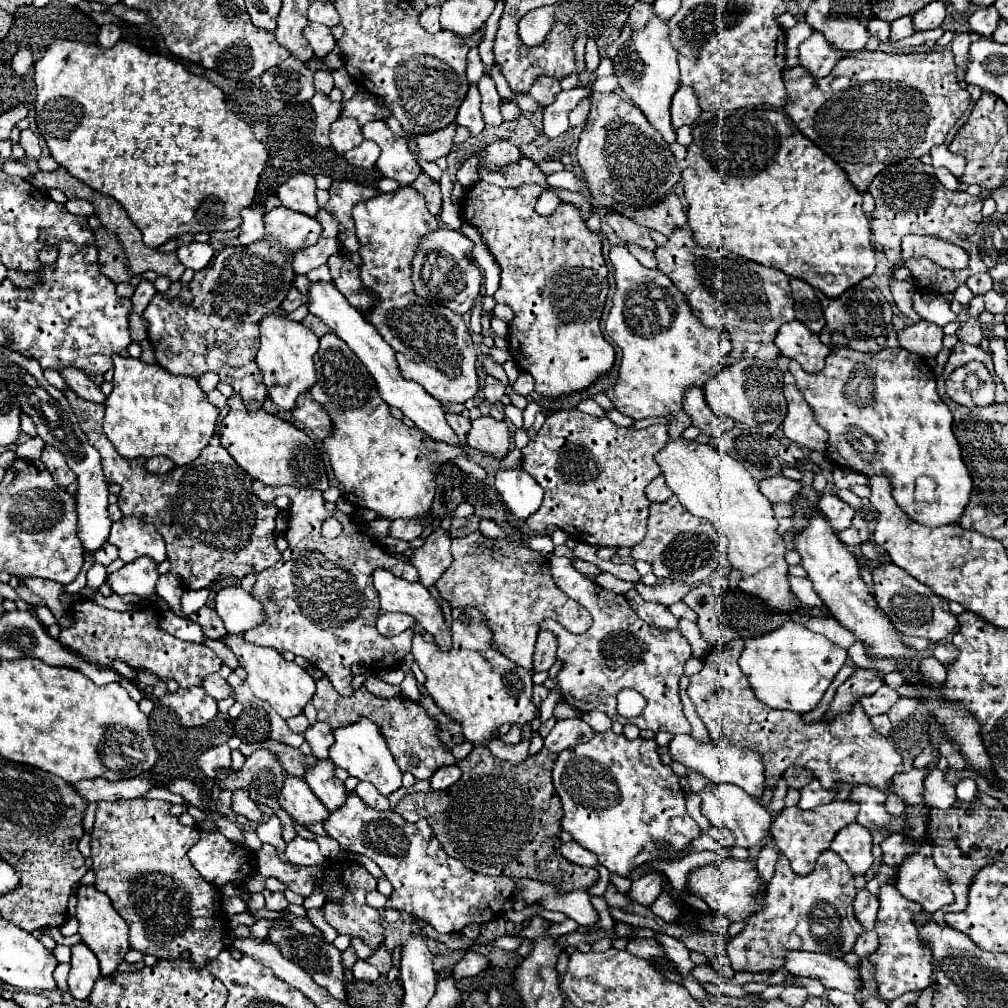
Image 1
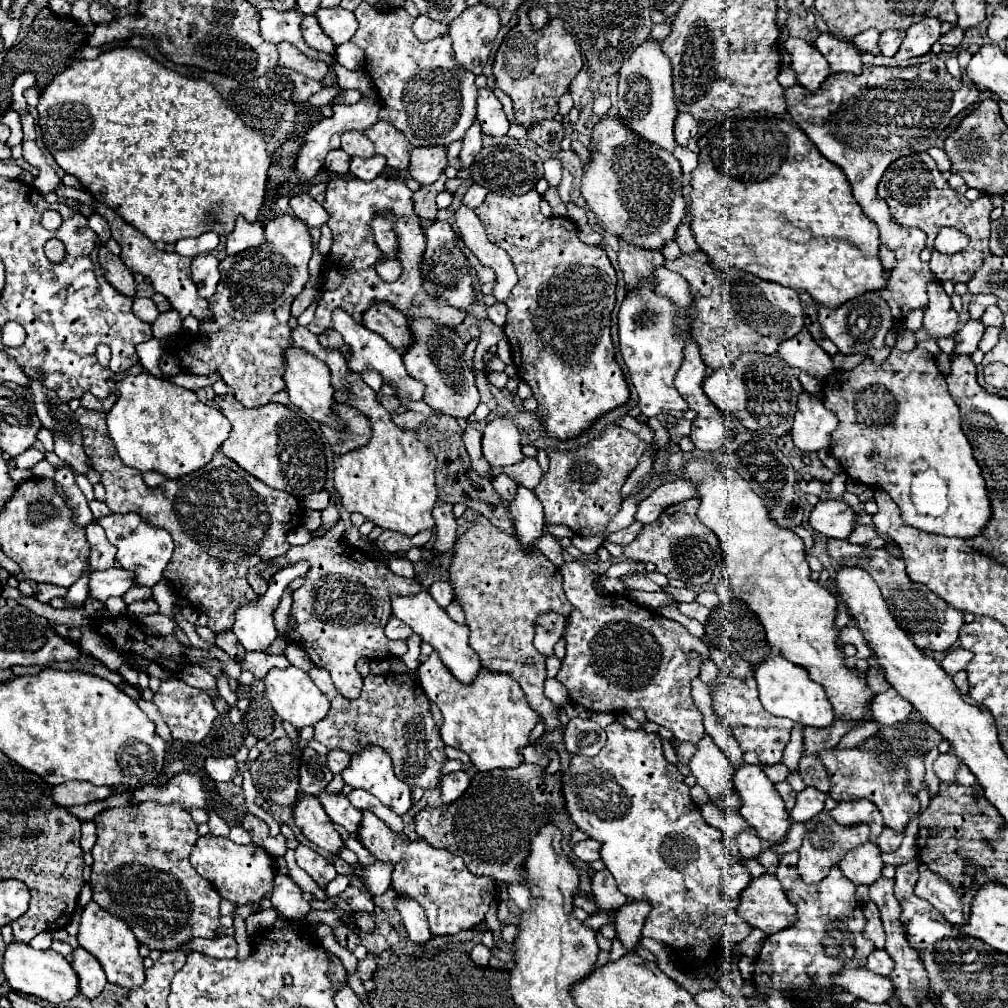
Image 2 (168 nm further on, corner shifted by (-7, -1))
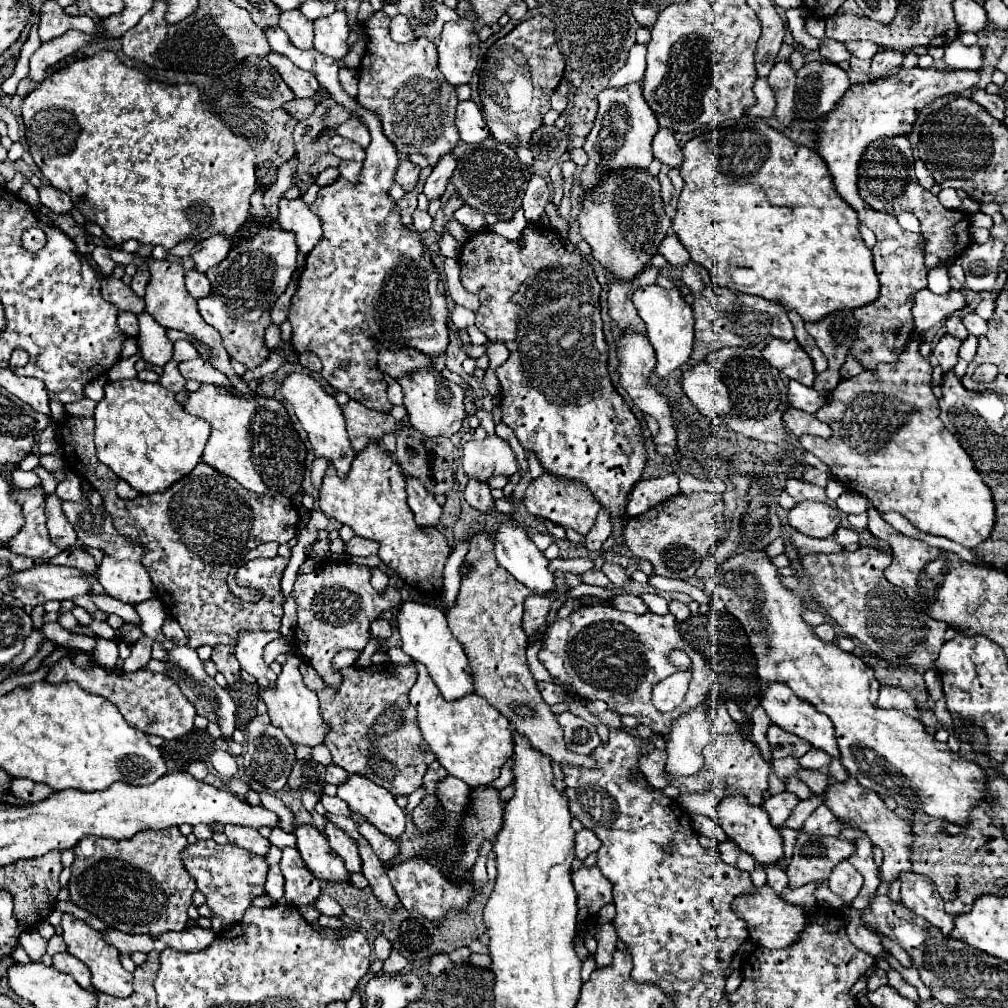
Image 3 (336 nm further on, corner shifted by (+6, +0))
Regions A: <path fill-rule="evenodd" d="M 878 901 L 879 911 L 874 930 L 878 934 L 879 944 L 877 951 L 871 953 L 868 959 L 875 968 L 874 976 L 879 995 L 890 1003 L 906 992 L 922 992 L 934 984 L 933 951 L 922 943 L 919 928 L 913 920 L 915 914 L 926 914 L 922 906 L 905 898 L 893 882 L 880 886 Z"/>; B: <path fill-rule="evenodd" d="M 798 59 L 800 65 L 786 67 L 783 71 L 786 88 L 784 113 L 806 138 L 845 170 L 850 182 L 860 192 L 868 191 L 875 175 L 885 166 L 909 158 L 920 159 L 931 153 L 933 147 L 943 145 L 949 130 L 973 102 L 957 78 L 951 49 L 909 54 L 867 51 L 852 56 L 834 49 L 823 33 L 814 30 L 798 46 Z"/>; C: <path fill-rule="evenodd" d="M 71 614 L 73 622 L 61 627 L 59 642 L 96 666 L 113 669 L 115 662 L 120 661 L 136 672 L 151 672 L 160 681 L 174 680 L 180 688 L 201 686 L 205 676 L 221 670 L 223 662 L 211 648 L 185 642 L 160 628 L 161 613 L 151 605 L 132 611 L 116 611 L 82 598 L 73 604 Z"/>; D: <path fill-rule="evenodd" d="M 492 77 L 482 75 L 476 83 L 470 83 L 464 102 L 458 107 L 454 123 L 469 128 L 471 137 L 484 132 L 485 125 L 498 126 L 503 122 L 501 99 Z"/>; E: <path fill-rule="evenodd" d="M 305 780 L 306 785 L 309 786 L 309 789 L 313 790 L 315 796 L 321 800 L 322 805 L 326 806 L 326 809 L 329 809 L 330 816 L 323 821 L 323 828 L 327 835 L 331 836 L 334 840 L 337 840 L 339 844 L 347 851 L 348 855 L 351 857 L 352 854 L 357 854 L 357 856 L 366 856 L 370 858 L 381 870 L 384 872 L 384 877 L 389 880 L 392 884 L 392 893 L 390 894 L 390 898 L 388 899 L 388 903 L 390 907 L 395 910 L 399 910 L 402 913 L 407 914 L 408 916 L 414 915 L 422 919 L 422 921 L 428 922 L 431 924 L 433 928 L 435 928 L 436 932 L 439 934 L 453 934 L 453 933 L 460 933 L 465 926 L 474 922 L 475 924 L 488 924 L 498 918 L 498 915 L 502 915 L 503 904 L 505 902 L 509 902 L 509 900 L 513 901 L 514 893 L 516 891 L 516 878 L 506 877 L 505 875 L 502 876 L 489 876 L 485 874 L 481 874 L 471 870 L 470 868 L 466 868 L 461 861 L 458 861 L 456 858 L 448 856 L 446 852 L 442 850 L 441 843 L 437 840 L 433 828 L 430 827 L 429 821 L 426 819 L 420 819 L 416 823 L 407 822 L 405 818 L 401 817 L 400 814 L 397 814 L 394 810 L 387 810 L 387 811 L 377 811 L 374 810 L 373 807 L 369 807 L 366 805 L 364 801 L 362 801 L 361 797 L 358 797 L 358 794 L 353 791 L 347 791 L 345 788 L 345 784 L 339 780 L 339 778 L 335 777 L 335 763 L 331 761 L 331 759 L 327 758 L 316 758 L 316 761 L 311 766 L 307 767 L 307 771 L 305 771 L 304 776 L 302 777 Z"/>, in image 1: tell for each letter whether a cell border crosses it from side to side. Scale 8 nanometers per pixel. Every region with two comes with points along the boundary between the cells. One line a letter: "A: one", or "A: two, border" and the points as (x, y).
A: one
B: two, border (847, 54), (827, 74), (821, 77), (814, 76), (800, 65)
C: one
D: two, border (476, 83), (475, 85), (480, 96), (479, 107), (481, 116), (486, 124)
E: two, border (348, 791), (345, 794), (343, 803), (338, 808), (330, 811)

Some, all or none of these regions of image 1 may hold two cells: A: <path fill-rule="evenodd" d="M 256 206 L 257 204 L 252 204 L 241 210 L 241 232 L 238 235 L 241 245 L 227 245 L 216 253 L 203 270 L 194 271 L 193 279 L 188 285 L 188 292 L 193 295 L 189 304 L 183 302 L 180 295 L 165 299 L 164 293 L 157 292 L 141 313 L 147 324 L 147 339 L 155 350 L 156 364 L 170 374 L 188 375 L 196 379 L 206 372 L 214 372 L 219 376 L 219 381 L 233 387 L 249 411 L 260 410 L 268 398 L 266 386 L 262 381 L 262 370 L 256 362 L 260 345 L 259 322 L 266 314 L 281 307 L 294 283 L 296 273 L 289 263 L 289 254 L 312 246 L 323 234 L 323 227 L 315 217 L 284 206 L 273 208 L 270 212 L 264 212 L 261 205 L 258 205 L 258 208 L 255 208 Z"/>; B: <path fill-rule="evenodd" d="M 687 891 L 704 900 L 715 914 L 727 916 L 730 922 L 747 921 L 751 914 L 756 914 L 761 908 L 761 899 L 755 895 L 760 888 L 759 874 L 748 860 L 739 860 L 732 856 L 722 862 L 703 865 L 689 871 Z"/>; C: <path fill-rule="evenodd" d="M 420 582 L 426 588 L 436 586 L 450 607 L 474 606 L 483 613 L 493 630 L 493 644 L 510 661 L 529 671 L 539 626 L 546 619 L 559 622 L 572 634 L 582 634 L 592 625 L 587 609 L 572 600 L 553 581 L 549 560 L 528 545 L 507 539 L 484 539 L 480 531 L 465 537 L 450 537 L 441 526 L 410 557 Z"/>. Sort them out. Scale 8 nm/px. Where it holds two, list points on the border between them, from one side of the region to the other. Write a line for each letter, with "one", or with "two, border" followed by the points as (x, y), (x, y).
A: two, border (265, 212), (263, 214), (264, 237), (253, 243), (241, 245)
B: one
C: two, border (452, 537), (449, 545), (451, 563), (434, 584)

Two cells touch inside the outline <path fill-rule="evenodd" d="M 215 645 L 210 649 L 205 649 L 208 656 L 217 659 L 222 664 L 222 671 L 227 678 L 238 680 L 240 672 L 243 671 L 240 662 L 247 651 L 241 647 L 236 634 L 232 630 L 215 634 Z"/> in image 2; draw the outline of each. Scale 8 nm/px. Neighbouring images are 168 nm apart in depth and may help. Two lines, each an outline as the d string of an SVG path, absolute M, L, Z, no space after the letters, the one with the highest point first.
M232 630L215 634L215 645L219 649L222 649L222 651L225 651L229 657L232 657L232 659L238 663L244 659L244 656L247 653L244 647L241 647L236 638L236 634L234 634Z
M210 647L210 649L205 649L208 656L213 659L217 659L222 664L222 671L227 678L234 678L238 680L240 677L240 672L242 672L242 666L237 661L234 661L232 657L229 657L225 651L219 649L218 647Z

